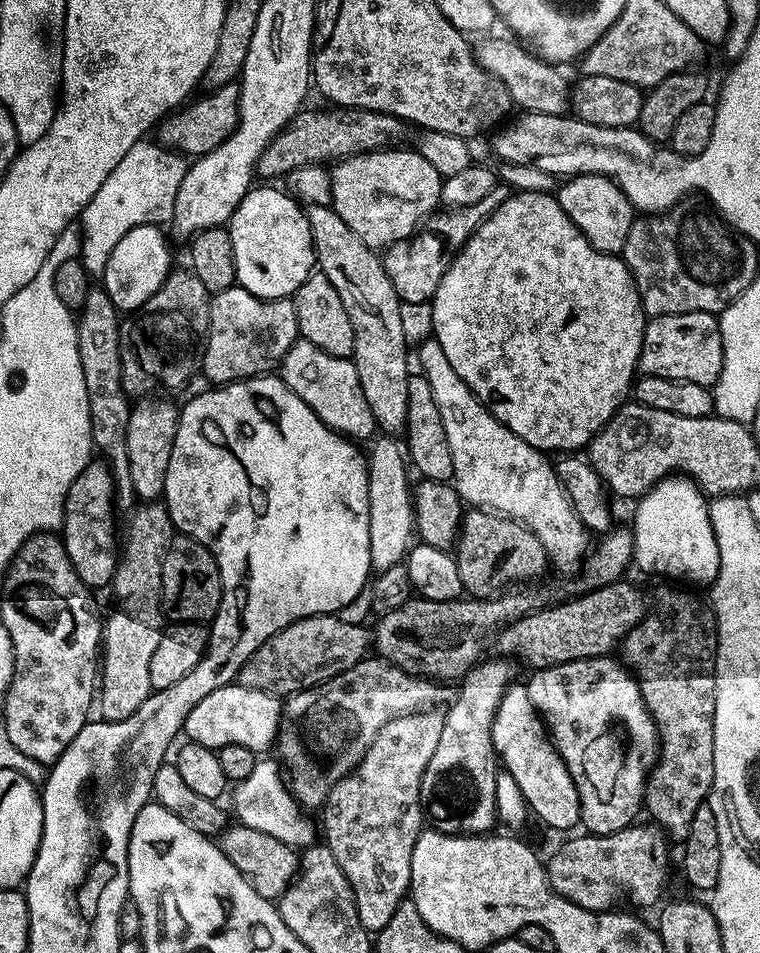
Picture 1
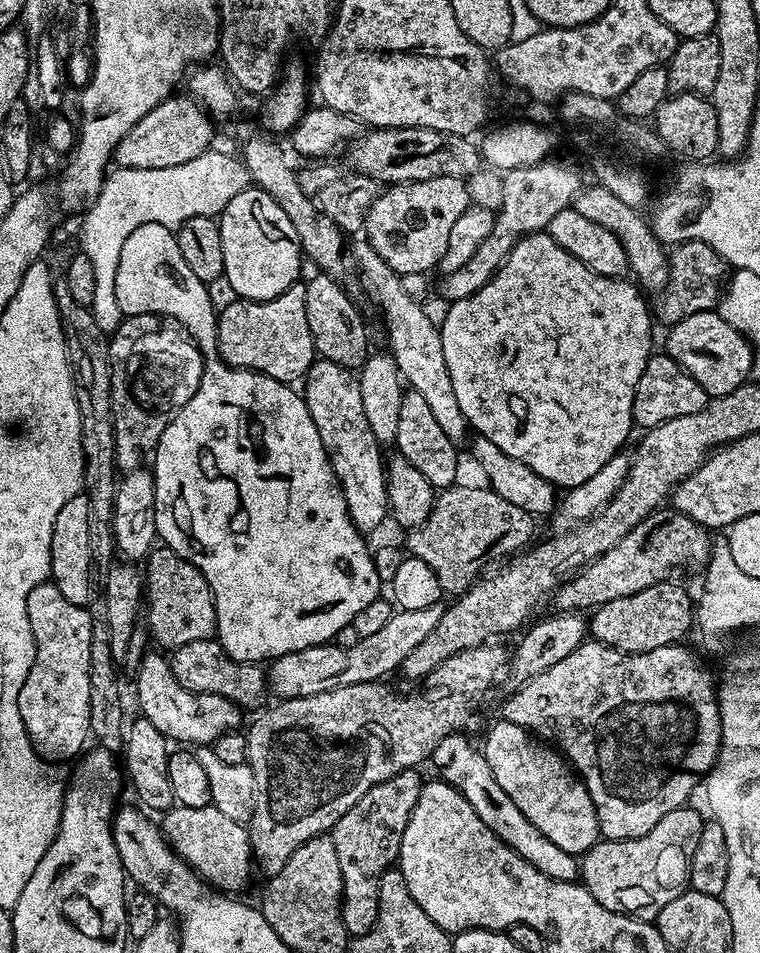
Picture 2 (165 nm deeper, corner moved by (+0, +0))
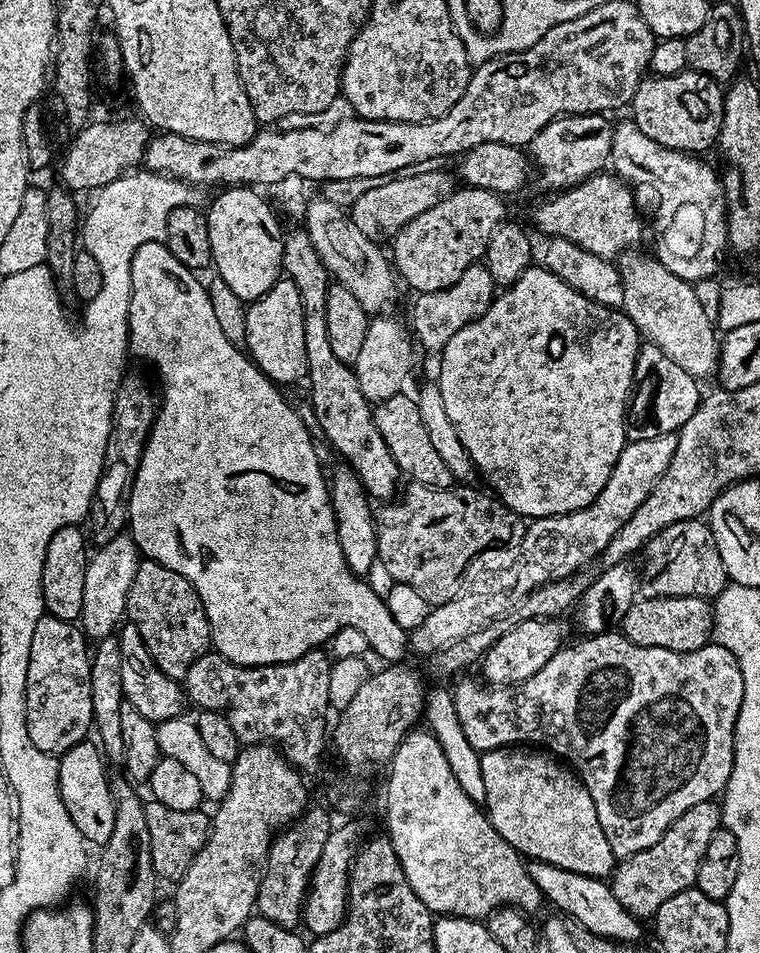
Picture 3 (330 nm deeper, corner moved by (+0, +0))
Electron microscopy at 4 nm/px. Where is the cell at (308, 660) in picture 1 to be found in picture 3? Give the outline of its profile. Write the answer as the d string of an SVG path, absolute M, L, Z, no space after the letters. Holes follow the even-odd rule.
M671 432L658 434L658 438L628 440L610 474L610 482L602 486L602 494L598 494L590 506L570 514L535 517L525 527L522 542L493 547L479 562L469 564L461 592L450 598L450 602L435 605L429 611L426 622L411 629L411 651L435 657L462 638L504 618L500 616L506 615L511 608L512 611L519 609L535 588L574 576L589 567L604 553L606 546L610 546L630 514L646 502L652 487L660 481L666 466L670 466L670 458L674 458L676 437L677 433Z

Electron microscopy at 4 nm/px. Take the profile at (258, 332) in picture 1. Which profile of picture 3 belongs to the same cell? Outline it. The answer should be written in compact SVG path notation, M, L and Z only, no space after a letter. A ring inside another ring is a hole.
M287 278L277 280L265 296L251 301L244 316L244 344L247 355L277 386L296 384L308 374L306 362L306 326L302 310L302 294Z

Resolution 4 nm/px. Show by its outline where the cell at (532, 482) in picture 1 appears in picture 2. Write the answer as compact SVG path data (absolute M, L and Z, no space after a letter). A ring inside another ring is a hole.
M360 242L354 252L354 260L364 267L364 280L372 287L372 300L388 319L388 344L390 354L396 359L396 367L411 391L422 394L434 413L438 426L446 430L453 442L460 442L466 429L464 415L460 413L458 398L454 398L454 386L450 382L450 370L446 370L446 357L442 355L442 338L437 321L424 313L424 308L404 289L405 281L399 272L390 270L382 258L366 242Z

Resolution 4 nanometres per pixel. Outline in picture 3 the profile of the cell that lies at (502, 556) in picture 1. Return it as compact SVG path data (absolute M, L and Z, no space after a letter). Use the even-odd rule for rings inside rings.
M412 482L407 488L398 502L385 503L381 512L379 509L376 559L389 581L414 586L430 606L450 602L461 592L469 564L481 554L493 546L522 542L525 517L510 510L495 495L479 492L479 487L431 488Z

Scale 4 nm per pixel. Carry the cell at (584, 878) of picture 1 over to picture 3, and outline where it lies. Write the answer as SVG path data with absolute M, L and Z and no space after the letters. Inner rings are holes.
M716 800L690 806L690 810L686 810L686 814L682 814L682 818L673 822L666 834L654 842L654 846L633 856L625 856L615 865L610 876L614 898L618 898L618 902L637 918L655 917L658 906L662 906L666 898L674 898L674 894L695 885L698 862L702 862L702 854L706 854L706 845L712 834L721 827L720 804Z

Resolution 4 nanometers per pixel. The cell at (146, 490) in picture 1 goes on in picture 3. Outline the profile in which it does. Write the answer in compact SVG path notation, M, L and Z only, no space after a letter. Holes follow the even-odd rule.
M128 534L110 538L110 542L99 545L89 555L86 582L82 582L82 614L78 621L89 641L105 640L113 635L117 626L125 619L130 582L134 582L134 574L141 559L140 551L136 549L136 544Z

